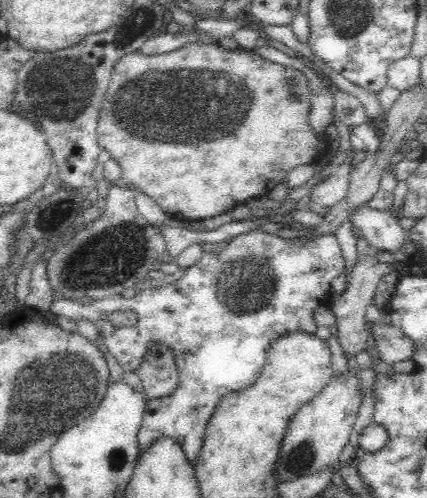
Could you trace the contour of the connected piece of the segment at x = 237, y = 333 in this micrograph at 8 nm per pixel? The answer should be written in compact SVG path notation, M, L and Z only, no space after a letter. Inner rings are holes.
M248 231L244 234L239 234L238 236L232 237L232 240L228 242L228 246L224 248L221 252L203 252L201 258L190 267L186 267L186 271L180 280L175 284L170 284L169 286L164 286L160 289L146 289L144 292L139 292L138 296L134 298L123 298L123 296L112 296L112 298L104 300L96 300L90 302L90 304L85 304L83 302L77 302L76 300L60 300L56 299L54 304L49 307L49 311L54 313L54 316L64 317L64 319L69 319L75 322L87 322L89 321L96 327L99 334L104 339L106 348L114 356L114 359L118 361L118 364L124 369L125 372L136 372L143 362L143 357L145 356L147 347L152 342L163 342L168 344L174 357L176 357L176 365L178 365L179 371L179 383L174 389L172 394L167 397L160 396L159 399L146 399L144 403L144 414L142 414L142 421L140 429L137 433L138 442L138 456L136 456L136 462L141 458L144 451L147 451L148 447L151 447L152 443L158 442L158 440L174 440L176 443L180 443L180 447L184 449L184 455L186 455L186 461L190 465L195 465L196 459L199 458L201 448L204 443L204 436L208 430L208 424L210 424L211 416L214 414L216 407L219 405L220 399L230 392L236 392L237 390L242 390L247 386L250 386L262 373L264 366L266 364L267 355L270 349L270 343L272 340L278 339L281 335L287 334L288 332L314 332L317 331L317 325L315 320L313 320L313 311L315 308L319 307L330 307L330 303L327 301L327 294L331 290L331 282L336 279L344 272L344 259L342 258L342 251L340 251L340 245L336 241L336 234L329 234L319 237L314 237L311 241L308 241L305 245L298 245L294 241L288 241L286 238L281 238L280 236L274 235L270 232L260 232L260 231ZM130 310L138 315L138 324L132 326L132 328L117 328L111 321L108 320L108 315L117 312Z

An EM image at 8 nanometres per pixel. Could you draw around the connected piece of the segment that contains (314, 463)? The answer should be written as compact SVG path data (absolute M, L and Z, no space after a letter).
M349 373L346 378L334 375L320 394L296 411L286 428L278 460L274 464L276 481L288 482L299 476L317 473L323 468L338 469L338 455L349 444L361 403L358 384L361 384L359 373L355 377Z

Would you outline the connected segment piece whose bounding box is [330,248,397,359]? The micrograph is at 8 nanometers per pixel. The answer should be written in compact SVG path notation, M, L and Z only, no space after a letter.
M372 248L371 253L365 257L360 257L353 268L353 273L349 277L349 286L346 288L336 304L330 307L331 312L336 318L338 327L338 341L344 351L346 358L356 356L368 348L368 337L370 331L367 329L366 312L367 307L374 304L373 297L380 278L387 273L396 270L395 264L382 264L376 259L377 250Z

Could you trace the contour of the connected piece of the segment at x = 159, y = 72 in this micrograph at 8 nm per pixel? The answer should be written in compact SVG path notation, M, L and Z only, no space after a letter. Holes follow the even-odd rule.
M188 43L185 47L164 54L144 54L140 49L134 50L134 52L118 58L112 68L108 92L99 114L97 143L103 150L110 153L110 158L120 165L120 183L128 188L140 189L140 192L152 198L168 216L188 222L218 216L242 205L252 196L267 195L296 166L308 164L308 162L314 163L322 158L321 154L330 139L325 134L314 133L310 126L312 92L308 81L301 71L269 61L256 54L254 50L242 48L238 51L226 51L218 43L213 45ZM293 94L300 96L300 100L290 101L289 96Z

